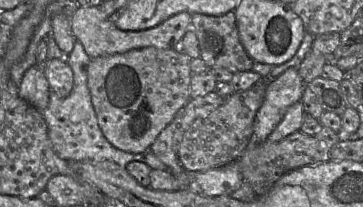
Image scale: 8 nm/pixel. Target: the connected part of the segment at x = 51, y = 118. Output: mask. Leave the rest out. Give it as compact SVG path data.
M75 40L73 50L67 55L66 60L74 74L73 89L66 98L61 98L51 90L48 106L41 111L54 151L60 158L68 162L112 161L125 167L130 161L143 161L144 154L133 154L117 149L107 140L100 129L88 88L88 71L91 60L82 43Z

